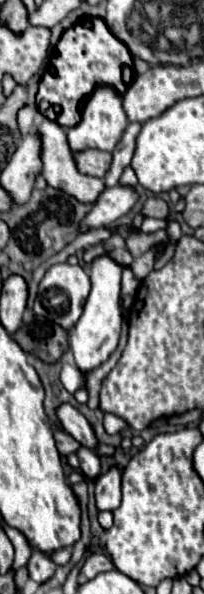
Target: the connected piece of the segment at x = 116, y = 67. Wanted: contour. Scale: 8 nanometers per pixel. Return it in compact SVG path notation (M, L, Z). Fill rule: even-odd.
M81 18L75 26L65 30L61 36L57 50L51 58L51 70L47 70L41 78L37 92L37 108L49 120L59 122L63 128L71 128L81 120L81 108L89 100L95 88L111 86L119 94L127 90L123 84L123 68L133 68L133 56L127 46L111 34L107 24L101 18ZM53 106L59 106L61 112L55 114Z

